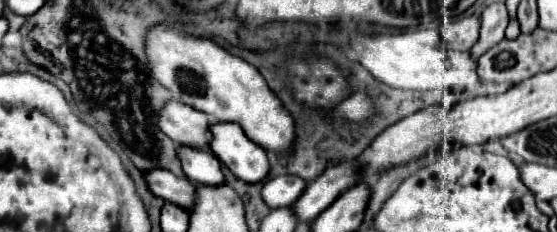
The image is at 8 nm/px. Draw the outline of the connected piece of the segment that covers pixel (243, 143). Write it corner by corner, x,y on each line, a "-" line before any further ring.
218,123
210,127
210,147
214,155
242,181
260,183
270,173
266,151
246,137
234,123

